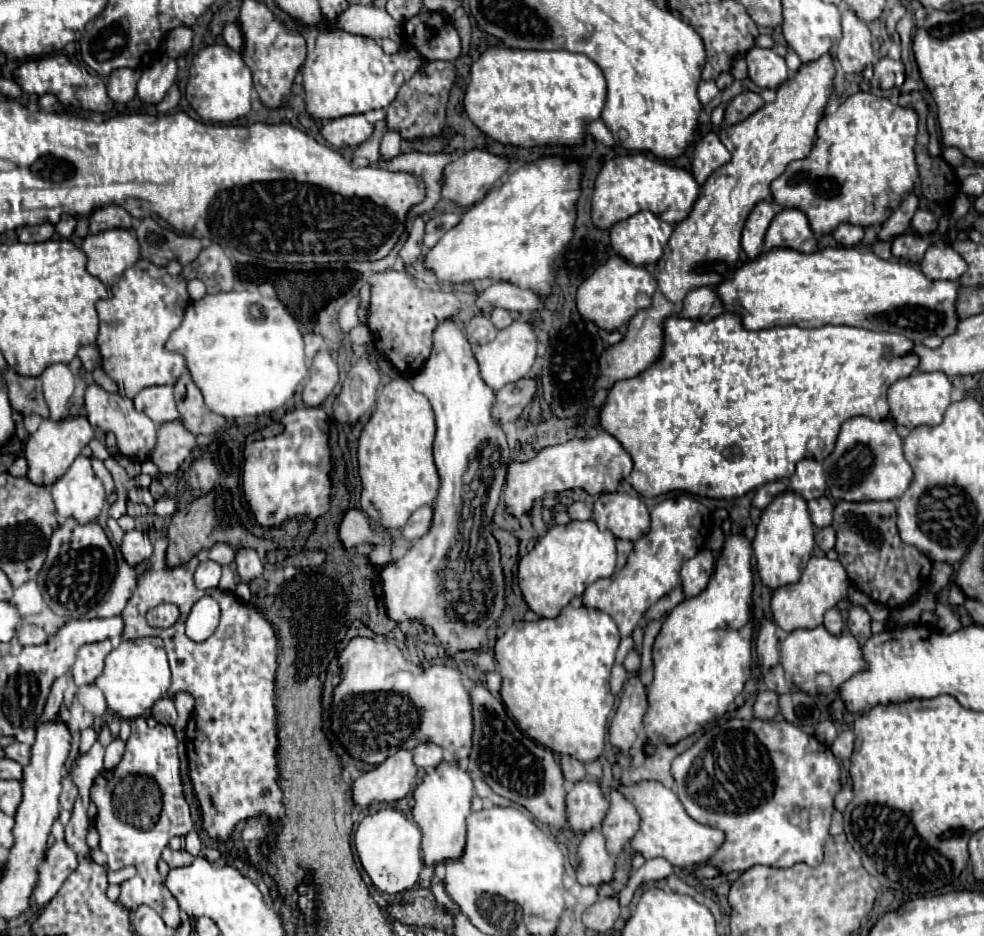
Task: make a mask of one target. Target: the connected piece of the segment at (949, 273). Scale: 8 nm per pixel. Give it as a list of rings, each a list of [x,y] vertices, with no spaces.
[[[931,245],[921,261],[921,271],[927,277],[957,281],[965,273],[967,265],[963,257],[951,245]]]

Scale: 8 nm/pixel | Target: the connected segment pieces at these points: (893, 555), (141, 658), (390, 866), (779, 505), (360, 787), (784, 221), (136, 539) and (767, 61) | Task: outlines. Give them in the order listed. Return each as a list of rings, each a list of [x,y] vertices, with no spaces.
[[[839,501],[833,513],[833,529],[837,531],[835,551],[839,553],[841,565],[847,569],[847,575],[857,589],[875,603],[891,603],[891,609],[897,609],[911,601],[927,583],[931,563],[913,545],[905,545],[899,539],[893,501]]]
[[[159,637],[121,641],[121,645],[113,649],[109,657],[105,659],[105,669],[97,677],[95,685],[103,691],[107,699],[107,707],[121,719],[145,717],[151,705],[157,699],[167,695],[169,685],[171,685],[171,673],[169,673],[169,663],[167,663],[163,641]]]
[[[391,807],[371,813],[359,823],[355,831],[355,849],[373,885],[379,891],[389,893],[389,895],[411,889],[417,883],[417,877],[423,869],[421,829],[417,827],[417,823],[409,821],[401,811],[391,809]]]
[[[787,489],[779,493],[761,513],[757,535],[753,539],[753,555],[757,561],[757,571],[761,581],[769,589],[777,589],[781,585],[789,585],[799,581],[811,553],[813,553],[813,523],[809,517],[807,501],[795,491]]]
[[[399,749],[353,783],[353,803],[369,807],[375,801],[391,803],[403,799],[411,791],[415,775],[417,767],[413,765],[411,751]]]
[[[783,209],[771,221],[765,235],[765,249],[795,249],[801,253],[815,253],[817,239],[809,227],[809,219],[799,209]]]
[[[137,529],[125,533],[123,545],[121,545],[121,553],[123,553],[125,561],[131,567],[137,567],[137,565],[145,563],[151,557],[151,553],[153,553],[153,545],[149,541],[149,535],[143,533],[143,531],[137,531]]]
[[[753,47],[745,55],[745,61],[749,67],[749,79],[761,89],[777,89],[787,79],[785,59],[773,49]]]

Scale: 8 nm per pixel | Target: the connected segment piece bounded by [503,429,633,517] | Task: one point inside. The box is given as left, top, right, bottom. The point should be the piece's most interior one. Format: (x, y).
(599, 464)

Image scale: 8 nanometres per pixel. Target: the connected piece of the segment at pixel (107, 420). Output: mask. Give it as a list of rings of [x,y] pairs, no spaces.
[[[91,383],[85,391],[85,417],[89,419],[91,425],[103,429],[103,431],[113,431],[117,437],[117,449],[123,457],[129,457],[133,461],[147,461],[149,451],[155,445],[155,423],[145,415],[135,411],[131,399],[123,399],[119,393],[107,393],[101,389],[97,383]]]

